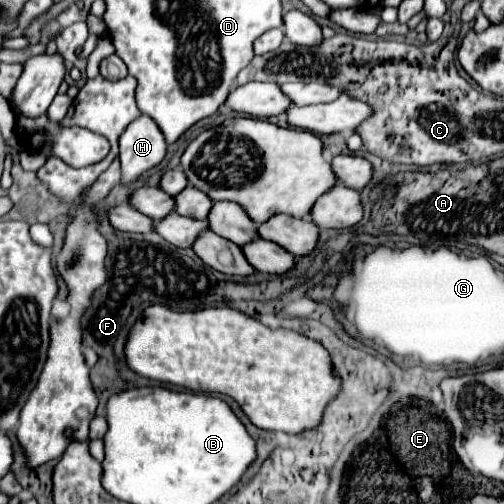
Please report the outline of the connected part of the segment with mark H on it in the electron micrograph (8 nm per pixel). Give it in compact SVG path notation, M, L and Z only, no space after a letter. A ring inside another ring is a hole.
M141 115L133 121L119 139L121 159L121 185L135 183L143 173L159 165L167 155L167 143L159 125L151 117Z

